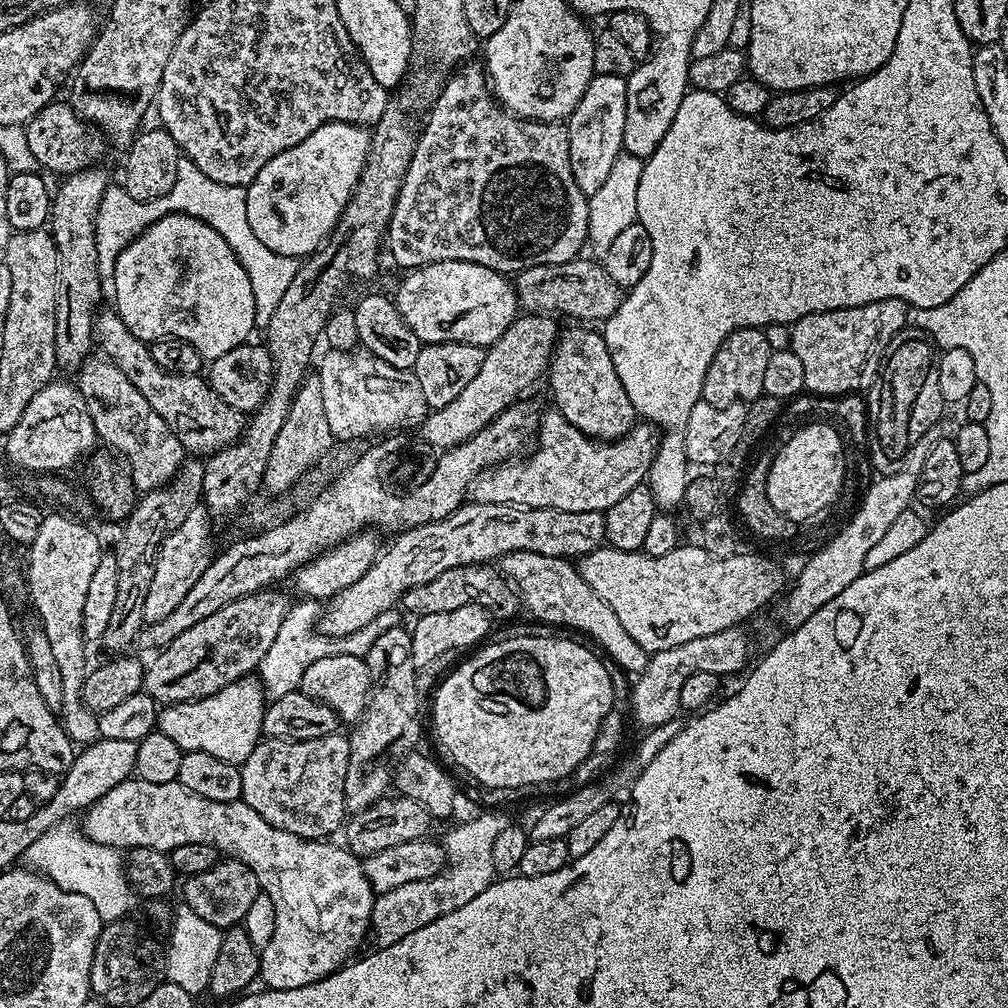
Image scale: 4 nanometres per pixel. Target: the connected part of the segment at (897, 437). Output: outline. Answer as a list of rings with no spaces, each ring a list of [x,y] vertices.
[[[908,326],[892,339],[892,345],[884,353],[884,363],[880,365],[880,375],[866,396],[868,406],[868,451],[870,464],[877,468],[880,476],[890,476],[897,472],[908,451],[926,434],[926,430],[937,427],[940,415],[946,411],[942,390],[938,390],[938,349],[925,333]]]

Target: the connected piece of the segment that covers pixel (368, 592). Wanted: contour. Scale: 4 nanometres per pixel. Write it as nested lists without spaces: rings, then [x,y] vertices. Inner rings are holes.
[[[465,502],[460,505],[458,510],[454,510],[446,518],[441,520],[431,520],[426,526],[418,526],[411,528],[405,532],[399,533],[395,537],[396,540],[388,549],[386,547],[376,557],[376,560],[370,566],[362,578],[358,578],[353,585],[346,586],[338,594],[334,594],[323,605],[322,611],[319,613],[318,628],[327,636],[346,636],[354,634],[355,631],[362,630],[368,623],[374,622],[376,618],[388,609],[395,609],[397,605],[403,601],[404,596],[414,586],[422,586],[422,582],[430,582],[431,579],[436,578],[438,574],[442,574],[445,570],[454,570],[454,566],[470,566],[471,564],[488,564],[489,562],[499,561],[500,557],[517,552],[518,550],[530,550],[534,554],[546,554],[547,556],[562,556],[565,558],[579,558],[586,555],[588,552],[593,552],[595,548],[605,547],[606,544],[606,522],[604,521],[604,513],[595,512],[594,510],[582,510],[581,512],[571,512],[570,510],[550,510],[549,508],[523,508],[517,504],[477,504],[475,502]]]

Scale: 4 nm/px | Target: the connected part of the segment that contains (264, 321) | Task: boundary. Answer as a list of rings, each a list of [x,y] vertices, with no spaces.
[[[187,158],[178,162],[178,174],[174,186],[165,196],[153,200],[139,200],[130,198],[123,186],[109,186],[104,191],[102,202],[96,211],[96,241],[98,242],[98,270],[101,277],[110,278],[114,274],[114,266],[127,244],[132,243],[137,236],[141,236],[154,222],[172,212],[183,212],[185,216],[193,216],[208,224],[226,238],[226,246],[234,250],[238,262],[246,270],[250,278],[250,290],[254,290],[254,306],[256,307],[256,323],[267,326],[270,314],[278,307],[282,294],[286,294],[290,281],[300,269],[301,261],[295,256],[278,254],[270,250],[258,239],[250,226],[250,217],[246,214],[247,191],[238,186],[226,186],[222,182],[214,182],[214,178],[206,178],[198,166]]]

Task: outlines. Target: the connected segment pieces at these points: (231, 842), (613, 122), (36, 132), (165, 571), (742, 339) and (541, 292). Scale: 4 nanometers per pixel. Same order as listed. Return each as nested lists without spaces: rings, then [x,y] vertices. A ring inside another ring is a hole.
[[[129,778],[121,782],[120,785],[114,786],[113,789],[110,790],[109,793],[105,794],[104,797],[98,798],[96,802],[92,804],[92,807],[83,813],[82,819],[84,819],[84,824],[82,823],[82,831],[84,835],[91,838],[94,842],[98,842],[99,844],[105,844],[106,846],[110,846],[111,848],[119,848],[121,850],[127,850],[130,848],[141,848],[142,846],[150,846],[154,850],[162,850],[163,852],[173,852],[178,846],[186,846],[189,842],[206,842],[206,846],[214,846],[217,850],[217,853],[223,854],[228,858],[235,858],[237,860],[241,860],[243,864],[246,866],[250,866],[250,870],[254,870],[254,874],[258,878],[258,882],[260,883],[260,890],[268,895],[270,898],[270,902],[274,902],[274,938],[270,938],[270,943],[267,944],[264,948],[260,949],[260,975],[262,979],[265,980],[265,986],[268,990],[273,992],[285,992],[286,990],[294,990],[295,988],[301,988],[302,986],[310,986],[314,982],[318,982],[322,978],[326,978],[327,976],[331,976],[332,973],[339,970],[339,968],[344,967],[345,964],[349,963],[352,951],[355,950],[356,947],[359,946],[360,943],[363,942],[364,936],[369,935],[370,925],[372,923],[372,902],[374,899],[374,891],[367,880],[367,876],[364,873],[364,866],[361,860],[361,857],[354,855],[353,852],[349,852],[347,847],[341,846],[340,848],[336,844],[328,844],[332,842],[325,842],[324,840],[303,840],[302,838],[298,838],[294,834],[286,834],[286,830],[278,830],[274,826],[270,826],[270,822],[266,822],[266,818],[262,818],[262,814],[258,814],[254,810],[250,810],[250,806],[245,804],[243,799],[235,800],[234,802],[210,802],[210,798],[202,798],[202,794],[194,794],[194,790],[190,790],[186,786],[182,786],[179,780],[175,780],[174,782],[146,782],[145,780],[139,778]]]
[[[593,75],[586,86],[586,94],[582,94],[578,106],[566,121],[570,142],[570,170],[574,174],[574,182],[578,182],[586,197],[600,189],[602,181],[610,174],[623,149],[627,89],[628,82],[623,76]]]
[[[48,103],[26,124],[26,139],[37,165],[45,173],[60,172],[59,174],[80,172],[83,168],[99,165],[100,158],[104,154],[104,144],[106,145],[104,133],[99,128],[81,120],[71,103],[58,103]]]
[[[198,506],[190,510],[182,526],[178,526],[178,530],[171,532],[162,542],[156,555],[154,578],[150,581],[150,590],[146,590],[145,625],[162,622],[162,618],[170,615],[178,607],[178,602],[186,598],[190,586],[194,586],[194,582],[202,578],[210,559],[208,547],[212,544],[212,524],[214,525],[214,520],[208,515],[208,509]]]
[[[739,328],[725,338],[722,346],[718,346],[718,354],[714,354],[714,362],[710,362],[710,370],[706,370],[706,382],[702,386],[703,400],[710,402],[710,406],[725,408],[731,404],[751,402],[764,395],[762,382],[766,371],[766,361],[770,359],[770,354],[774,350],[774,344],[768,341],[768,334],[767,331],[759,328]]]
[[[577,258],[561,264],[530,266],[515,273],[514,287],[517,305],[525,313],[555,314],[557,317],[573,316],[576,322],[603,322],[618,310],[622,289],[606,274],[595,259]],[[596,262],[596,264],[595,264]]]

